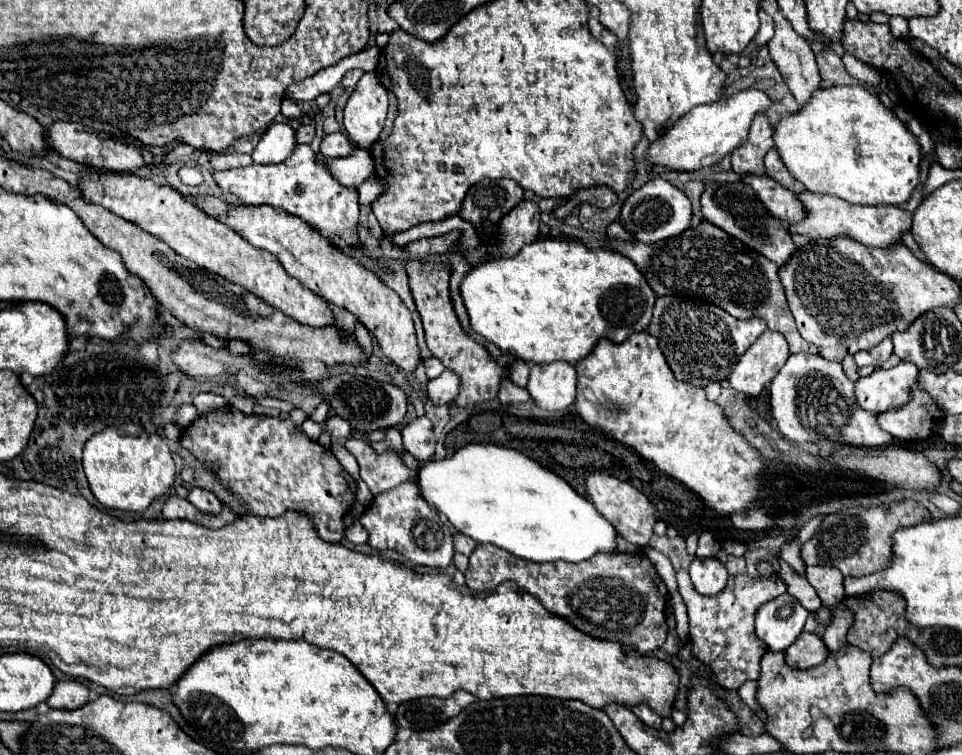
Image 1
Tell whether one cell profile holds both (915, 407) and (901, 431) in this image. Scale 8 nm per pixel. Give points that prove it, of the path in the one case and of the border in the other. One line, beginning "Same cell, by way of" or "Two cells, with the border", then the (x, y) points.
Same cell, by way of (910, 428)

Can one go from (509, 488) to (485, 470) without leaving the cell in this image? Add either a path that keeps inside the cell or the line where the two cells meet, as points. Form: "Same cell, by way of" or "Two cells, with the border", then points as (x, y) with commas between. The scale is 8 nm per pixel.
Same cell, by way of (497, 478)

